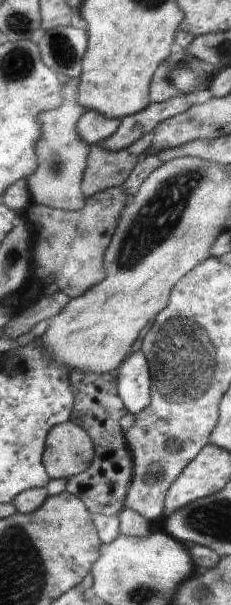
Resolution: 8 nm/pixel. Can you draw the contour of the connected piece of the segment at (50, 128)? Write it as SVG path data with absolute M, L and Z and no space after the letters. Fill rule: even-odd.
M81 78L71 79L65 84L65 102L60 109L42 114L40 120L42 120L44 136L38 144L40 168L28 178L35 203L74 212L80 212L87 206L88 198L82 184L84 184L86 168L89 166L89 157L92 152L92 146L78 132L80 118L90 112L80 102L80 86Z

